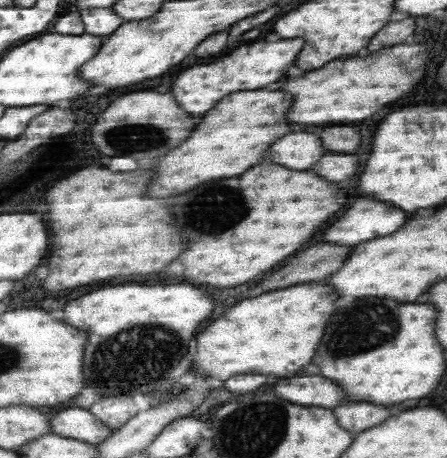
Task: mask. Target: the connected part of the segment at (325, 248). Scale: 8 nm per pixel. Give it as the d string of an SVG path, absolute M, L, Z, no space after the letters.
M318 243L312 245L298 255L294 255L284 267L272 271L266 275L258 287L262 291L274 291L274 289L284 289L290 285L300 283L328 283L330 275L338 271L344 265L344 259L348 257L352 247L340 247L340 245L330 245L330 243Z

